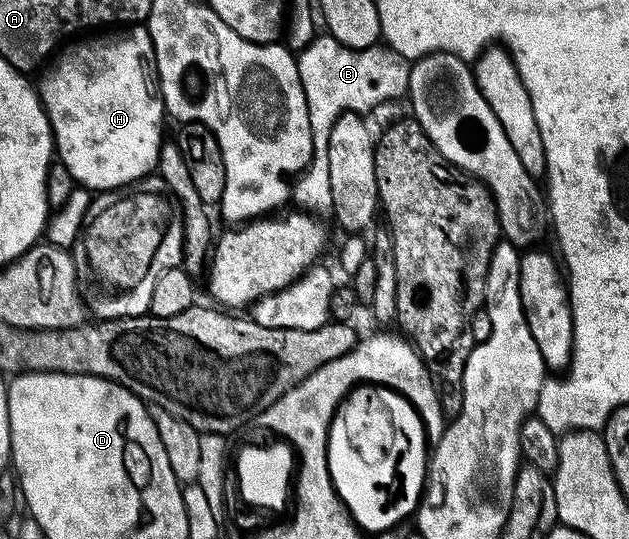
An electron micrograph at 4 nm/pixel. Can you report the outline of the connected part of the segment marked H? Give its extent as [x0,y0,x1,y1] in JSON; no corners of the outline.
[39,24,167,192]

